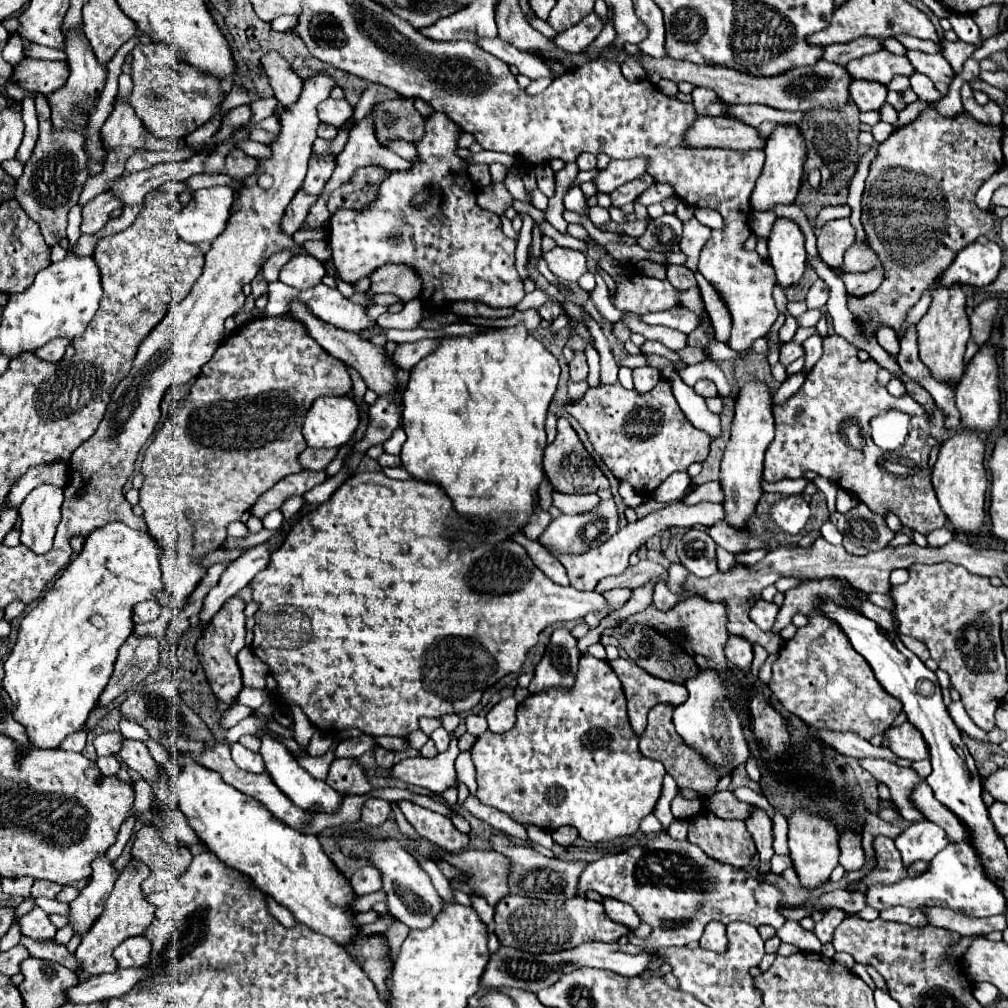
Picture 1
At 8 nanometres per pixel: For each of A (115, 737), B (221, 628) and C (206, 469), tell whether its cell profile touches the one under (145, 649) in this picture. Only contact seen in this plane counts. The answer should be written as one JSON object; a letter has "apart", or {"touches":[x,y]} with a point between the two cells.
{"A":"apart","B":"apart","C":{"touches":[148,635]}}

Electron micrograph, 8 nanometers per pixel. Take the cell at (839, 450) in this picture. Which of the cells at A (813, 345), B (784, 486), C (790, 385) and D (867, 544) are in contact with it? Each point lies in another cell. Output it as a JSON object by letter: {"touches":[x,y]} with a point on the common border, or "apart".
{"A":{"touches":[819,358]},"B":{"touches":[781,480]},"C":{"touches":[793,395]},"D":{"touches":[870,509]}}

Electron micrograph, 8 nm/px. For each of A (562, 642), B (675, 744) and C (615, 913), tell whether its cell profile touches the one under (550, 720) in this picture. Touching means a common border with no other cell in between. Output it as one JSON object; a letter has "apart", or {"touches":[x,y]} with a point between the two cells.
{"A":{"touches":[562,687]},"B":{"touches":[650,758]},"C":"apart"}

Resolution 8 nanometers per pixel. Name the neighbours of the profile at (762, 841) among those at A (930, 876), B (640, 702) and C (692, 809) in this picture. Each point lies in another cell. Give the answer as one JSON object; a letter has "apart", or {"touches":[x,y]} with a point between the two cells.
{"A":"apart","B":"apart","C":"apart"}

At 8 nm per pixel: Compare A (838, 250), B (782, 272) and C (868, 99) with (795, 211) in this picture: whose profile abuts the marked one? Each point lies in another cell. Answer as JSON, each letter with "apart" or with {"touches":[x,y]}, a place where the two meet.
{"A":{"touches":[815,244]},"B":{"touches":[800,230]},"C":"apart"}

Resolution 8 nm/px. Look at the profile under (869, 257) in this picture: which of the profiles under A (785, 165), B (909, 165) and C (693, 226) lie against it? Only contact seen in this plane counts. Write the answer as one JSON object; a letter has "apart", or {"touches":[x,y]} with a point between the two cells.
{"A":"apart","B":{"touches":[874,252]},"C":"apart"}

